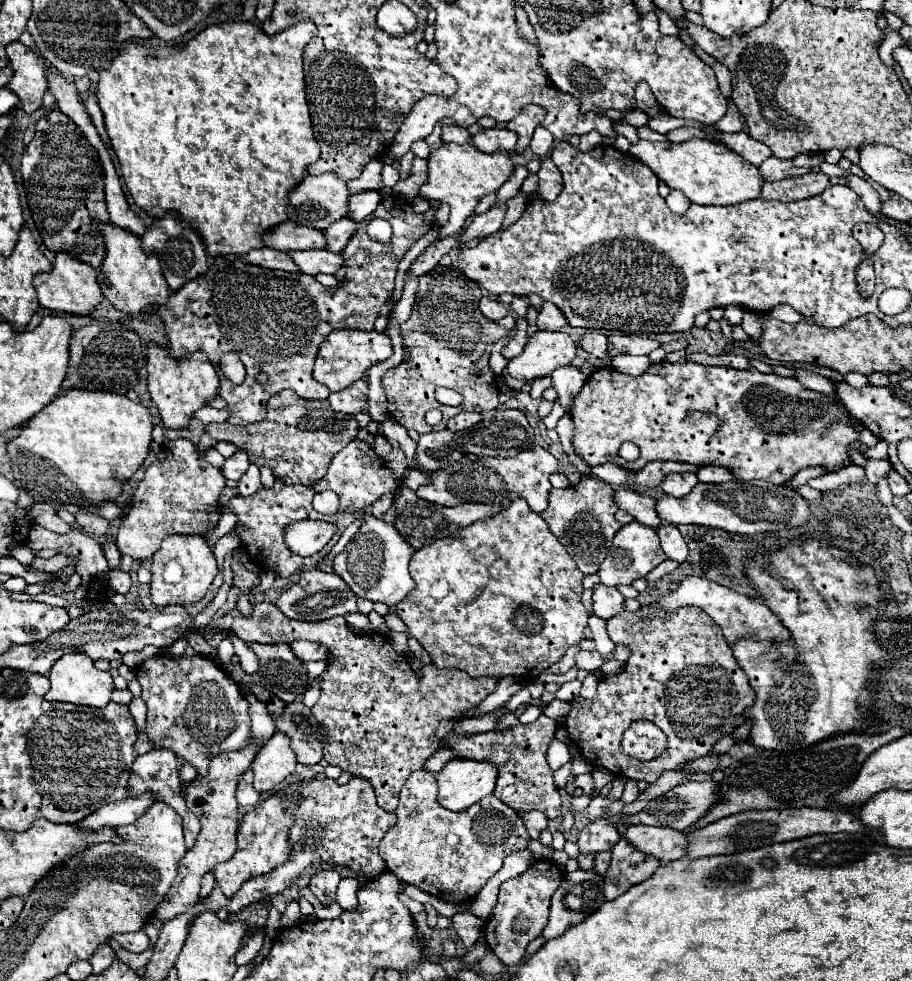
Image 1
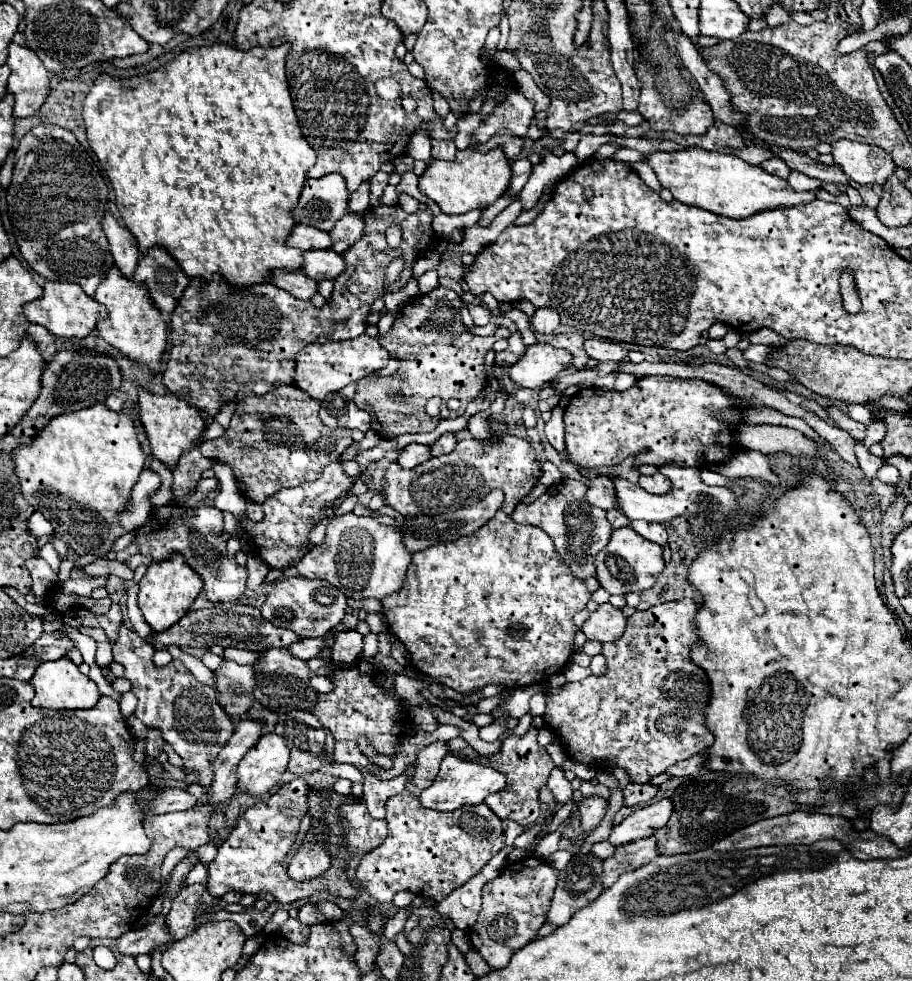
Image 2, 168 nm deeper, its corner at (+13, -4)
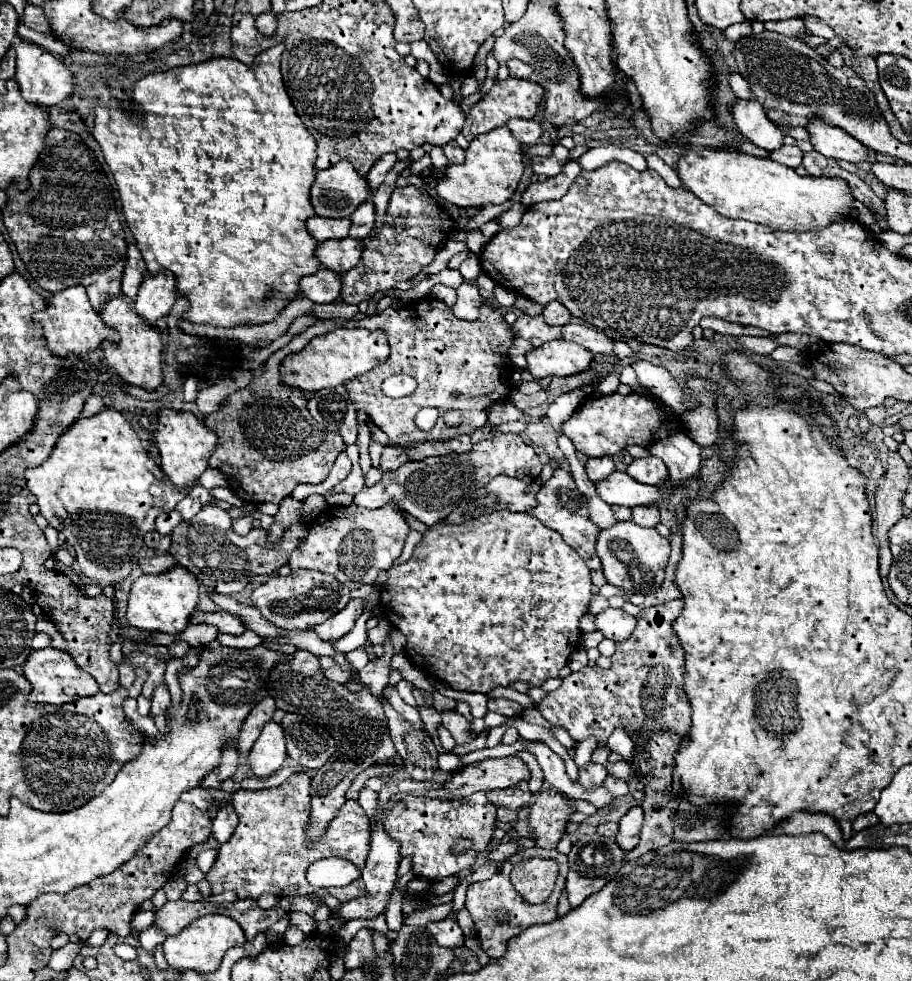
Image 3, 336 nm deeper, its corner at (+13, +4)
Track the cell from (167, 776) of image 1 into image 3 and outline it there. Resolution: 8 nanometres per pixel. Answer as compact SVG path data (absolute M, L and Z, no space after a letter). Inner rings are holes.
M158 686L154 690L154 696L152 696L152 710L150 710L150 716L156 718L160 714L164 714L170 706L170 692L168 692L168 686Z

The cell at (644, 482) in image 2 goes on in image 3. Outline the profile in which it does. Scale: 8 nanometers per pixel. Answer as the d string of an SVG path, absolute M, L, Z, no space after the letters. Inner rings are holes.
M648 456L648 458L640 458L634 460L628 470L626 470L634 480L642 482L642 484L660 484L668 478L668 468L666 464L656 458L656 456Z

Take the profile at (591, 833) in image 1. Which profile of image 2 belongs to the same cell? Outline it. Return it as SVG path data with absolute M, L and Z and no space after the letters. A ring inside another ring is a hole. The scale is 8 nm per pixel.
M586 796L582 800L582 806L578 808L580 818L582 818L582 832L590 834L606 816L608 812L608 800L600 798L600 796Z

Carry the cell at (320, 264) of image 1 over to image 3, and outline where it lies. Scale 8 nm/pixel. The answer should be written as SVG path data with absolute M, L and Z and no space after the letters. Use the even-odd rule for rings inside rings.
M354 238L326 240L316 246L314 254L324 268L328 268L336 274L344 274L346 270L350 270L354 264L360 262L362 244L360 244L360 240L354 240Z

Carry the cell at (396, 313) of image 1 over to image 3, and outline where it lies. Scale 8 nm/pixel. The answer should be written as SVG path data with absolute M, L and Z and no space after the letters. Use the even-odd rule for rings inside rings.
M502 126L480 134L466 148L466 158L462 164L448 164L444 176L436 178L436 194L448 204L458 204L462 208L480 208L484 204L504 204L516 192L518 182L524 174L522 146L512 136L512 132Z

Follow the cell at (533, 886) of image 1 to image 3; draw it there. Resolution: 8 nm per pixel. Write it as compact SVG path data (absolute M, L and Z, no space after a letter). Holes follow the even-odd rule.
M522 848L518 850L514 856L510 856L500 870L496 872L496 876L484 880L484 882L474 882L468 886L468 894L466 894L466 908L476 924L476 932L478 932L478 940L482 944L482 950L490 956L490 958L500 958L506 952L508 940L518 936L520 932L524 932L528 926L534 924L546 924L556 920L556 904L560 898L560 892L564 888L564 880L566 880L566 872L568 872L568 860L564 854L560 854L558 850L544 850L544 848ZM526 858L552 858L560 864L560 872L558 872L558 880L554 886L554 892L550 894L550 898L544 904L530 904L526 902L516 888L512 886L512 882L508 880L508 868L514 868L514 864L526 860Z

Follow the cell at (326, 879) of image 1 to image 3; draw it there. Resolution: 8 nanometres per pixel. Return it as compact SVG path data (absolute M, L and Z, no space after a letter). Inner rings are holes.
M296 650L290 654L290 662L276 664L268 678L268 696L276 700L276 708L284 712L296 712L300 716L314 716L314 722L326 726L330 734L334 734L338 750L334 756L322 766L310 782L310 822L306 828L308 844L318 842L322 834L326 834L326 826L330 818L334 818L340 806L346 802L344 794L350 788L356 774L372 768L372 766L390 766L396 762L396 750L388 734L386 716L382 706L388 702L386 696L372 696L368 688L362 688L352 694L352 690L344 684L332 682L322 674L318 656Z

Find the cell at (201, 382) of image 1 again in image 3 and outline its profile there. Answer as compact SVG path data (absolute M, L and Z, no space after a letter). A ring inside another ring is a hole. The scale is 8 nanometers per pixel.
M162 408L158 412L158 426L152 442L160 452L160 464L164 474L174 482L174 486L190 488L208 466L208 458L216 446L216 434L206 430L206 424L192 412Z

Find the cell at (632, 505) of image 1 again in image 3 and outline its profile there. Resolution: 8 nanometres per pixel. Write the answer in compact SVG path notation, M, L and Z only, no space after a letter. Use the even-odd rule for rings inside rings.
M610 456L588 458L588 462L586 462L586 474L594 484L598 484L602 478L608 478L614 470L616 470L614 460Z

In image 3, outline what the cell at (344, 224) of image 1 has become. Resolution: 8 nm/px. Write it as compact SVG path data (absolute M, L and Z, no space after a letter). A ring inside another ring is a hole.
M362 202L362 206L358 206L358 210L350 216L352 226L350 226L350 238L362 240L366 236L372 234L374 228L374 204L372 202Z

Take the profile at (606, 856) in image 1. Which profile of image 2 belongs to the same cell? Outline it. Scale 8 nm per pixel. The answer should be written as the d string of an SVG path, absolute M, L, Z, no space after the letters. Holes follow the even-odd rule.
M608 840L592 844L592 852L594 852L594 856L598 856L598 858L610 858L610 856L614 854L614 850L616 850L616 848L614 848Z

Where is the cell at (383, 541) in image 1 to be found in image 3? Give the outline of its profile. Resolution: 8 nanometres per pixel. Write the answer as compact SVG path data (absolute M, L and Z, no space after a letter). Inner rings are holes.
M396 504L368 510L360 506L330 506L310 524L306 542L290 554L292 570L320 570L338 578L348 590L358 590L364 584L374 584L382 570L392 568L404 550L410 526L406 524Z

